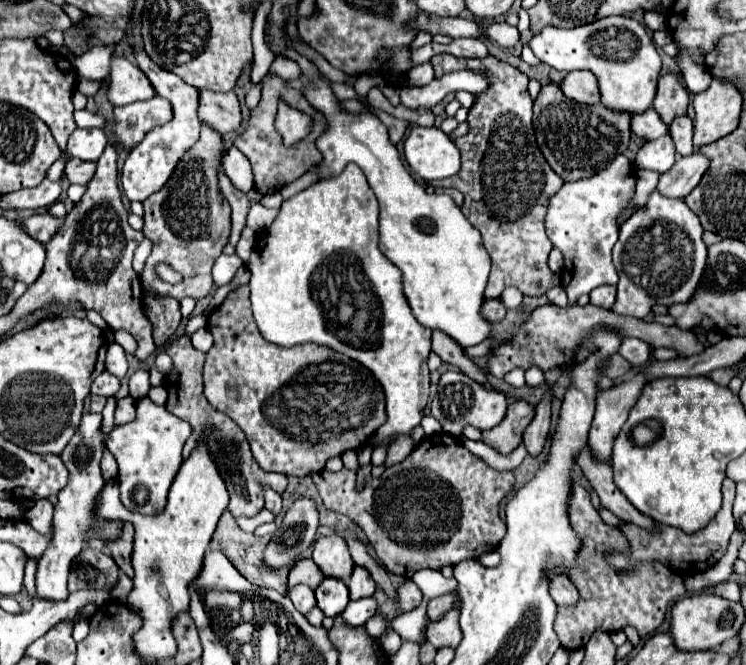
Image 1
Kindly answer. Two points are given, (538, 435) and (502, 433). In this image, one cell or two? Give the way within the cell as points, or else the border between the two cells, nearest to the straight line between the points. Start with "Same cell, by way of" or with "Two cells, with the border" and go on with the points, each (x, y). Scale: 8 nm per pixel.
Two cells, with the border (523, 444), (524, 431), (528, 428), (528, 425), (530, 425), (530, 423), (534, 420), (535, 417), (535, 406)

